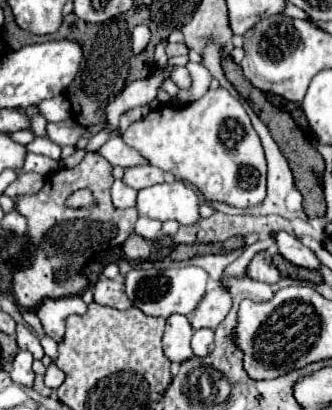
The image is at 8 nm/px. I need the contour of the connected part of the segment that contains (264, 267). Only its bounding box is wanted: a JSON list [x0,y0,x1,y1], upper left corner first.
[247,250,281,284]

